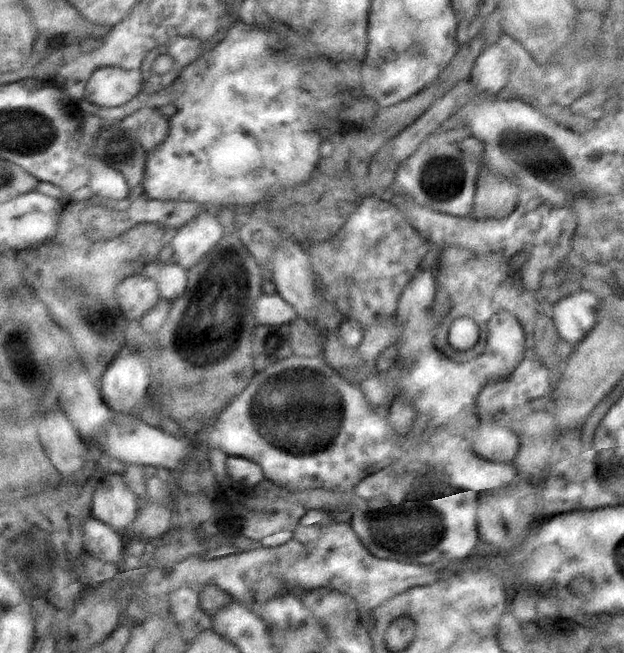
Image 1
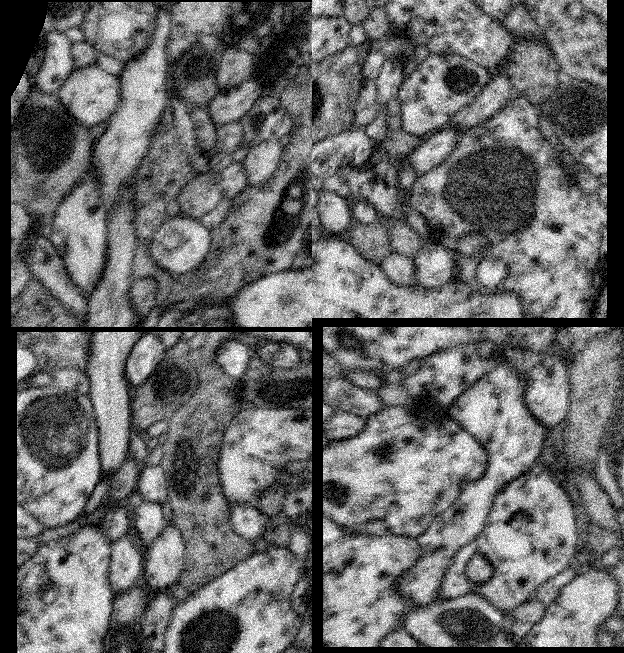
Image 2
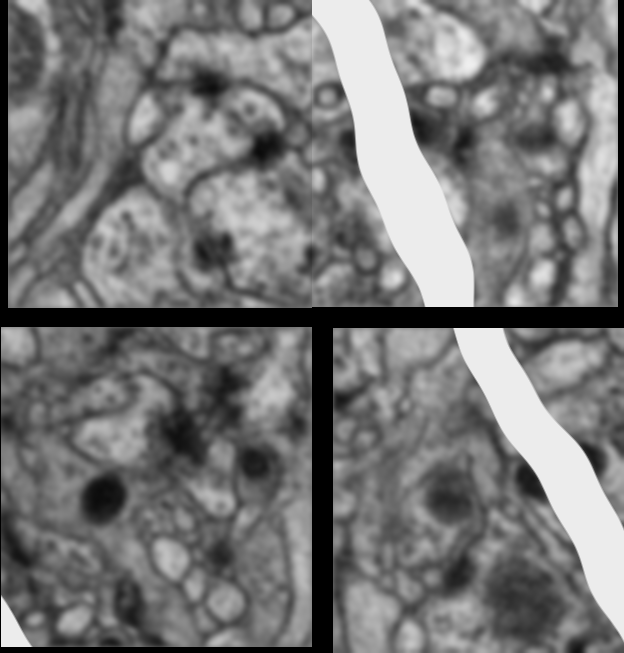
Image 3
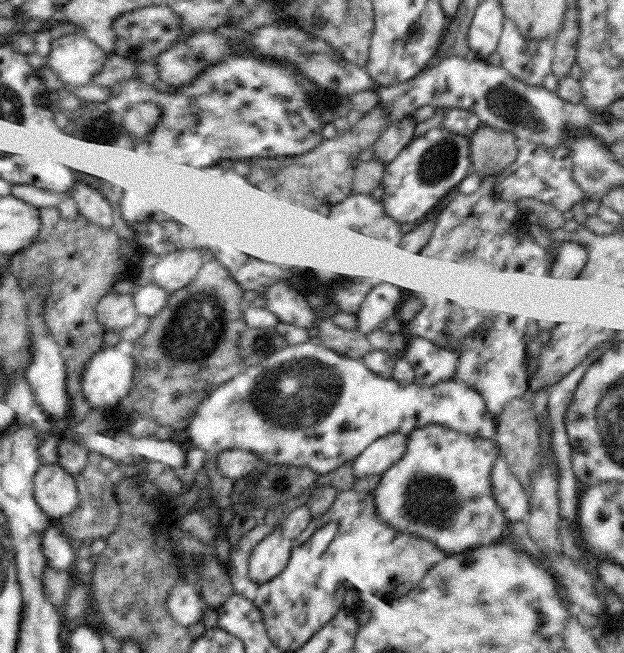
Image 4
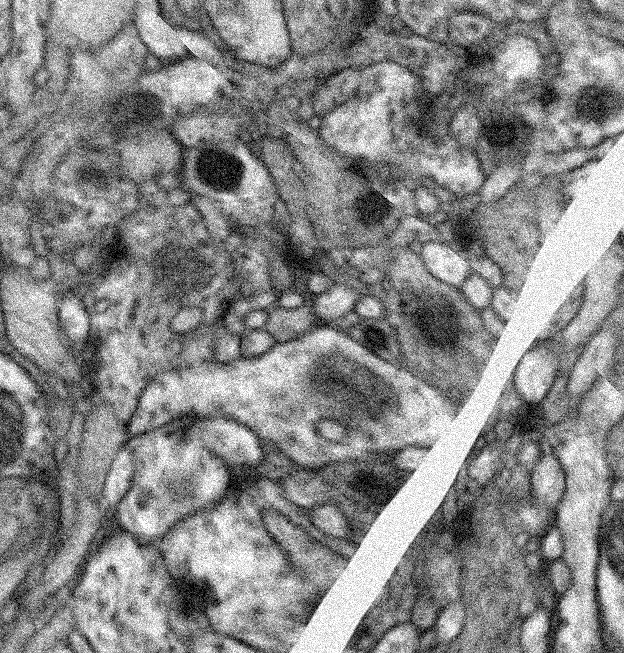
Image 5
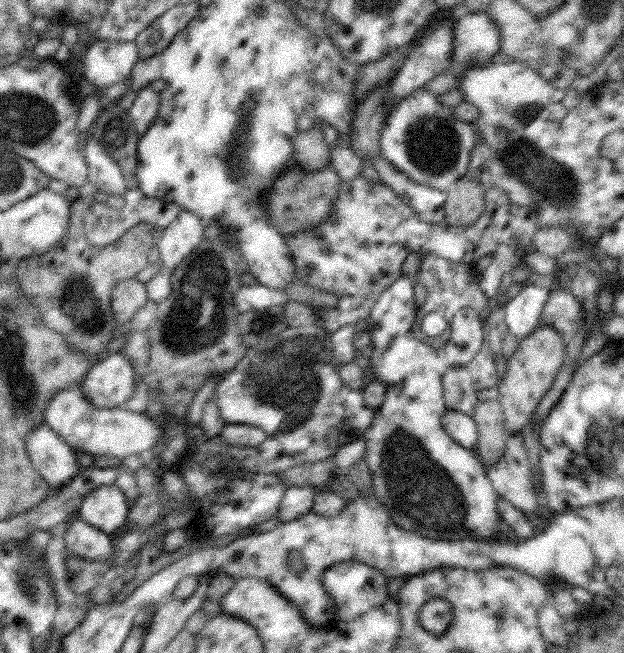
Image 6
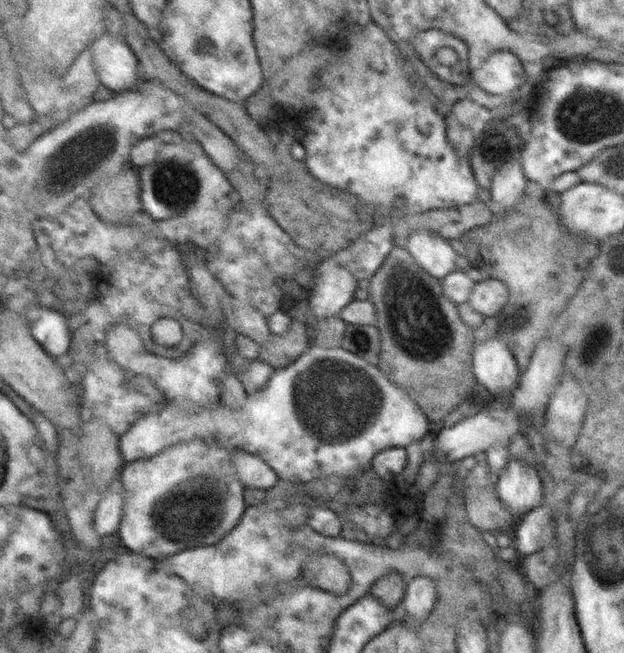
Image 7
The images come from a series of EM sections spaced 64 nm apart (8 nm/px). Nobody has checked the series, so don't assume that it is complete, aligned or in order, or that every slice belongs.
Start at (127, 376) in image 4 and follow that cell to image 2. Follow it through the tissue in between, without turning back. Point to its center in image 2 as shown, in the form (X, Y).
(180, 246)

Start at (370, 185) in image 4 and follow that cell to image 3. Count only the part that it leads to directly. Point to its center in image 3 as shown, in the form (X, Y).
(23, 493)

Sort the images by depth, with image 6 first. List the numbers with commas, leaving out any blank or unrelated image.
6, 1, 7, 4, 5, 3, 2

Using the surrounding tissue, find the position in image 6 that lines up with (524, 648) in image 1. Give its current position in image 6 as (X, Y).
(570, 642)

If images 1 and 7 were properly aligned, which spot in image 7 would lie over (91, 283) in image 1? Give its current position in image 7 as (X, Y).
(526, 281)

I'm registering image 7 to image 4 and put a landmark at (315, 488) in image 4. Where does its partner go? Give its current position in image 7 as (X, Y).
(311, 494)

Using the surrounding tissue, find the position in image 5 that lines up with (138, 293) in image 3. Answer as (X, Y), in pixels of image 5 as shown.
(129, 642)

